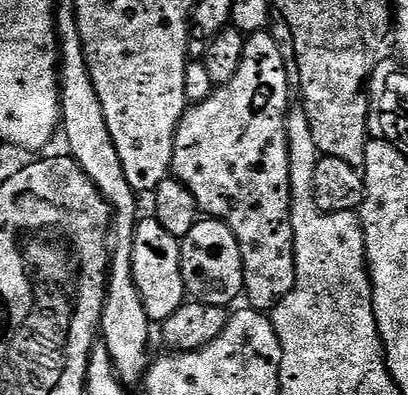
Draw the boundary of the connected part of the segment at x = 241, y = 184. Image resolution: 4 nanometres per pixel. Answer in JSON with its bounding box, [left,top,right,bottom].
[171,30,295,313]

